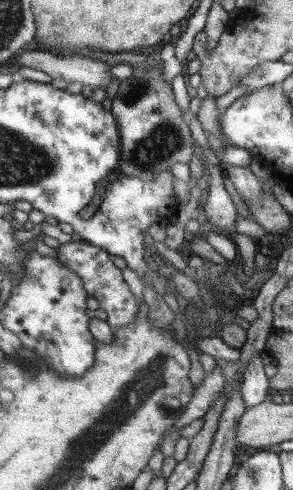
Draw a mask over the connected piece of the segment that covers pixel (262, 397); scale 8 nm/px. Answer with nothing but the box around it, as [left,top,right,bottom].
[239,354,271,408]

